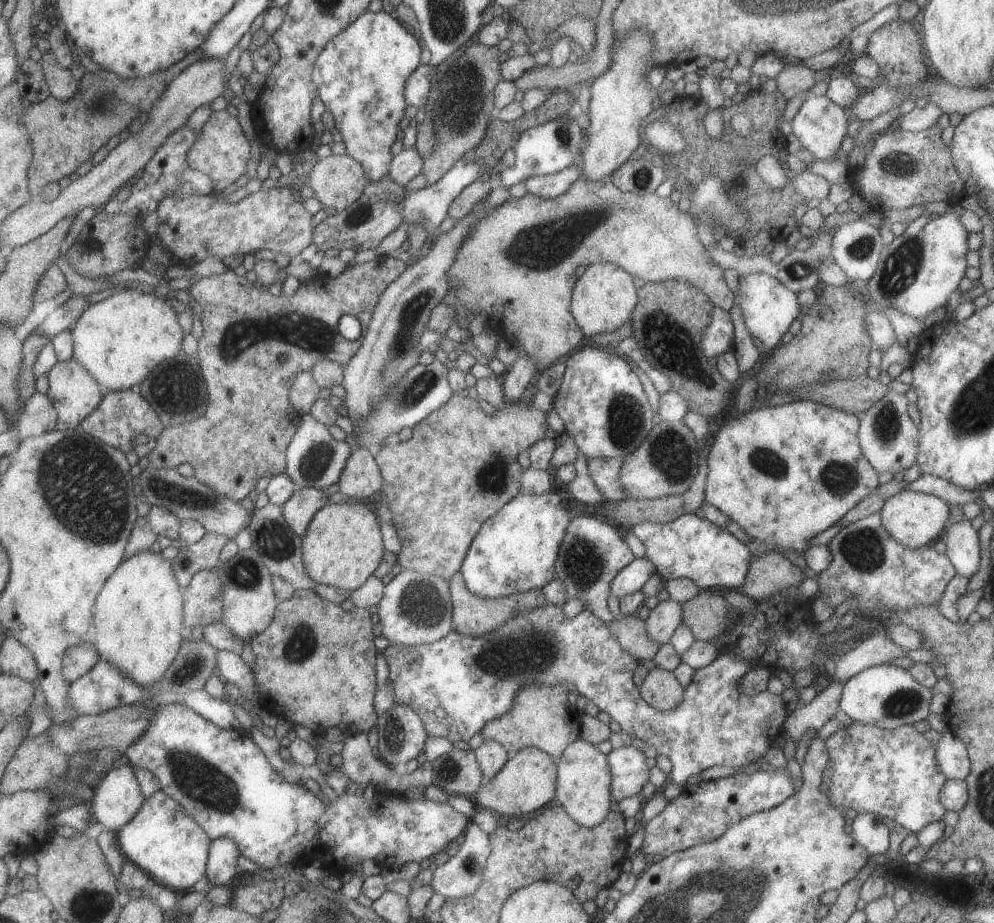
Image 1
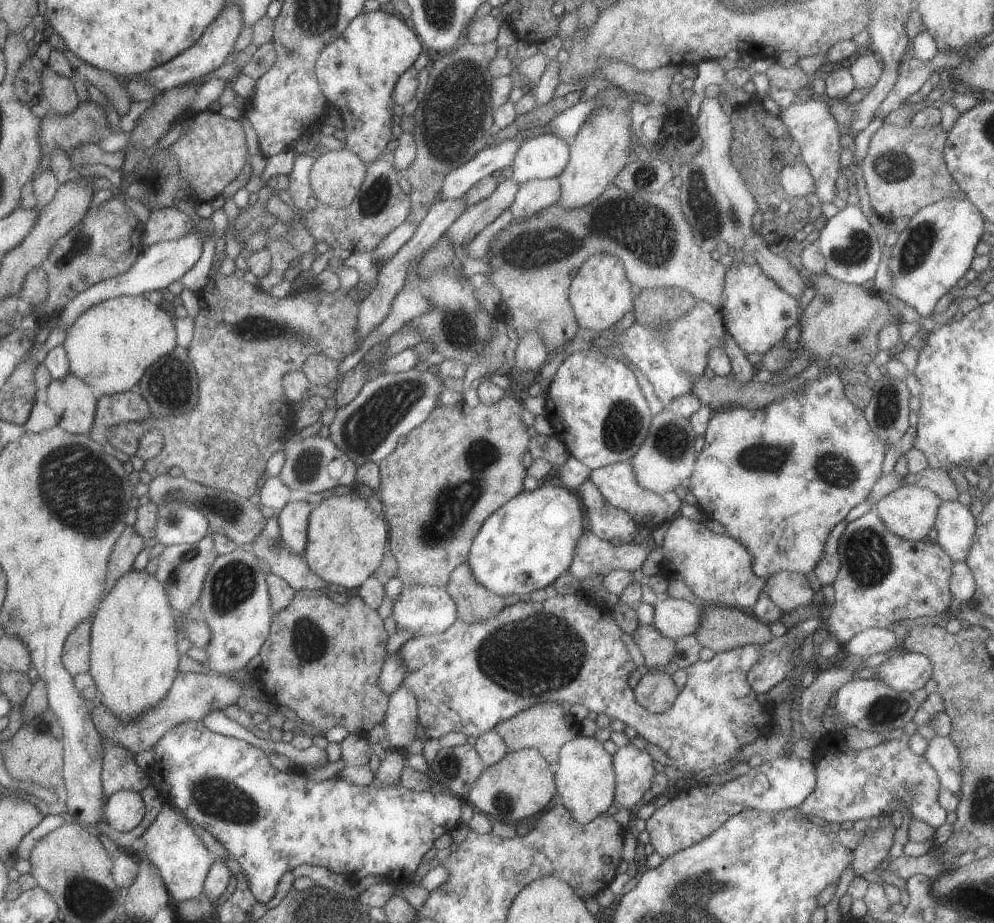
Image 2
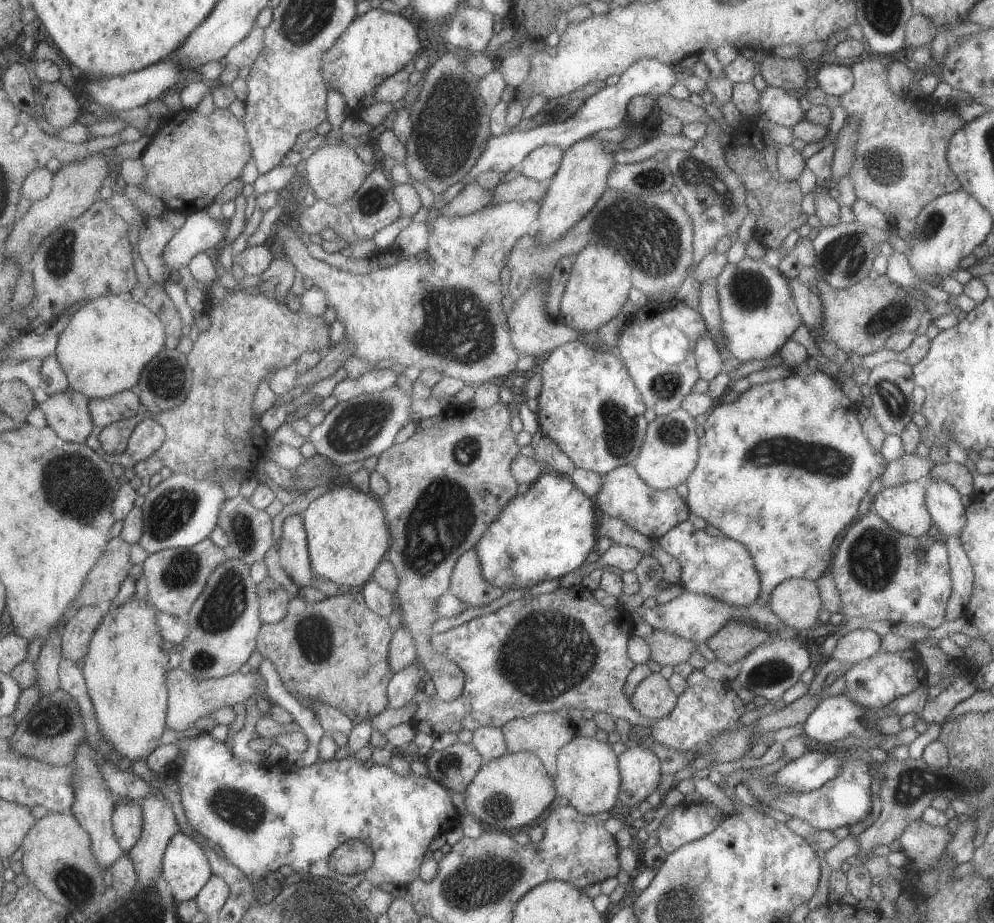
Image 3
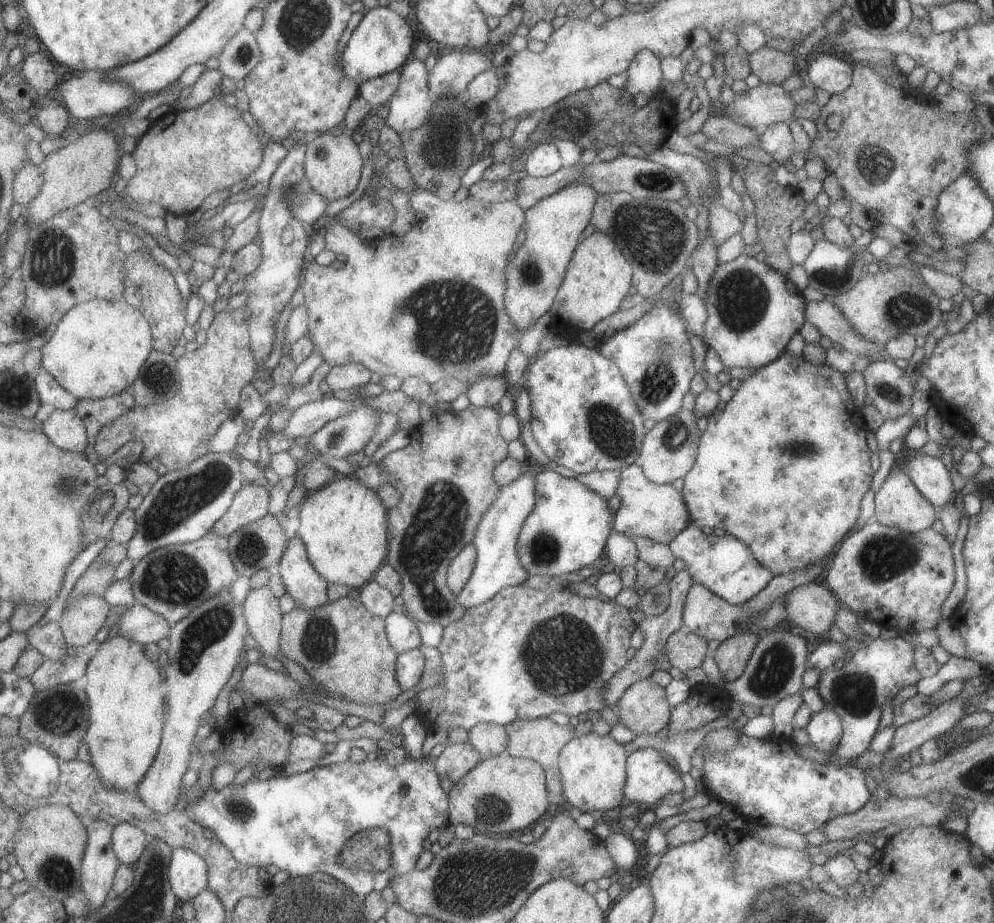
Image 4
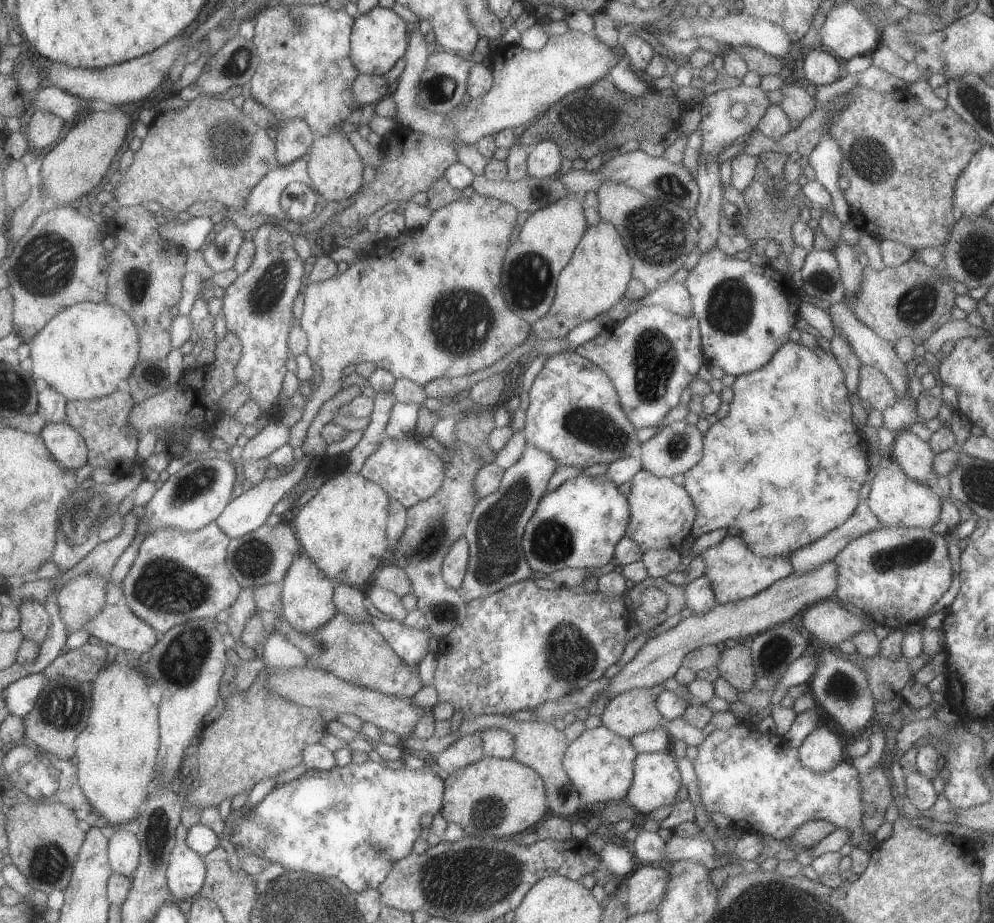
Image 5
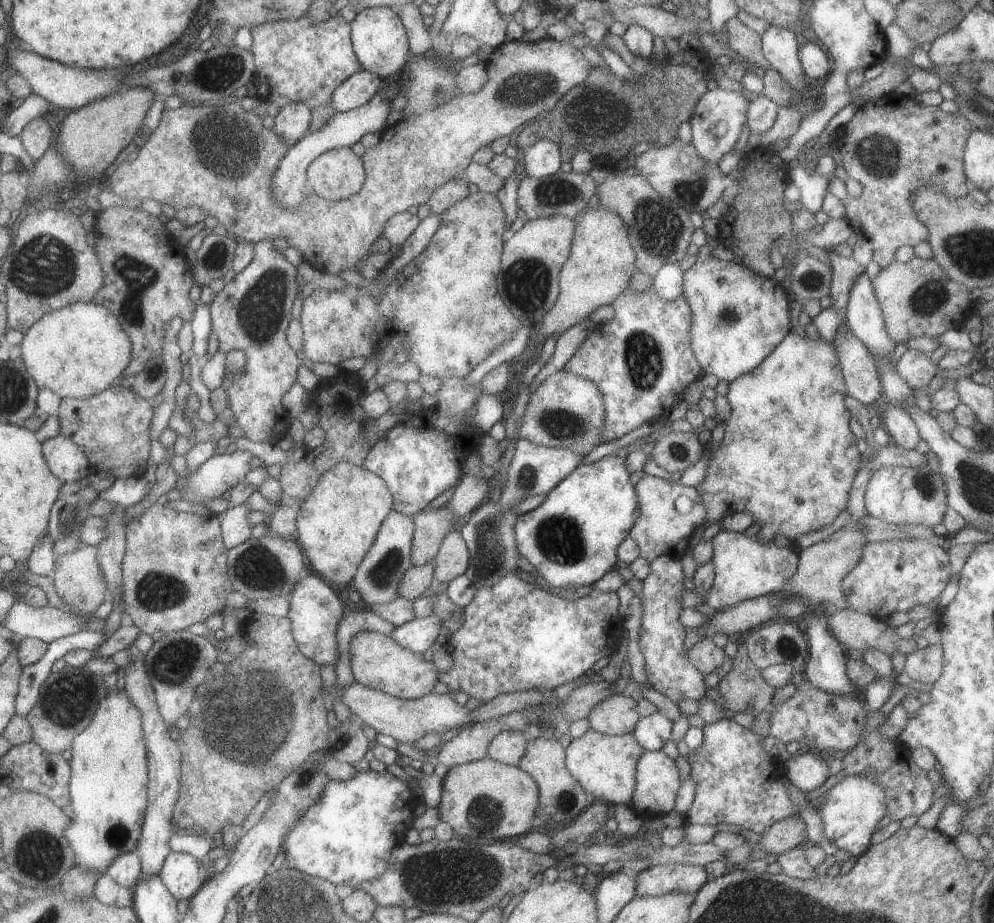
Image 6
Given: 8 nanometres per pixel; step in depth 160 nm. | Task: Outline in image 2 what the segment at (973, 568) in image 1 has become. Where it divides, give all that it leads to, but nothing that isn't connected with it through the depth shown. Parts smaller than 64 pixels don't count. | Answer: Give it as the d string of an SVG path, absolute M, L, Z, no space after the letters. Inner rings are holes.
M957 500L945 501L939 505L934 522L936 543L953 562L965 563L975 527L975 519L968 506L961 505Z

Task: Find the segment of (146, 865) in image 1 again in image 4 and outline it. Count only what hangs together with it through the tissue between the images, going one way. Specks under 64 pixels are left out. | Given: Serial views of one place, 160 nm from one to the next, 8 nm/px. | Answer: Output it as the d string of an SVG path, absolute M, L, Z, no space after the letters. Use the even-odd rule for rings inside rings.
M183 847L172 848L167 872L171 890L181 902L190 901L207 888L205 861L192 850Z

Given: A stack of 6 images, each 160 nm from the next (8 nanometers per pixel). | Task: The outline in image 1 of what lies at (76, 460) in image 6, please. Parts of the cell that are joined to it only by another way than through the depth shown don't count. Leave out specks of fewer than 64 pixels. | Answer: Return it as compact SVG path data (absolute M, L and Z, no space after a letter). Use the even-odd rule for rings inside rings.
M72 358L56 363L46 372L48 391L58 421L78 424L101 402L103 390L82 364Z

